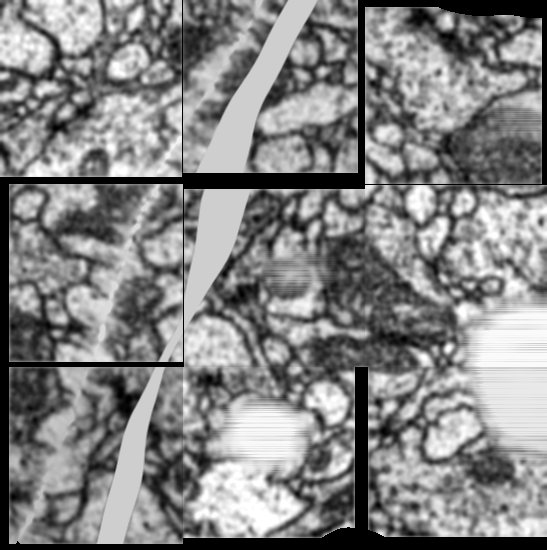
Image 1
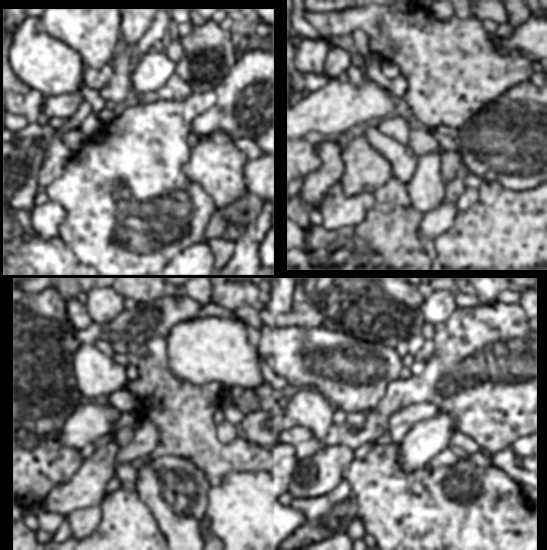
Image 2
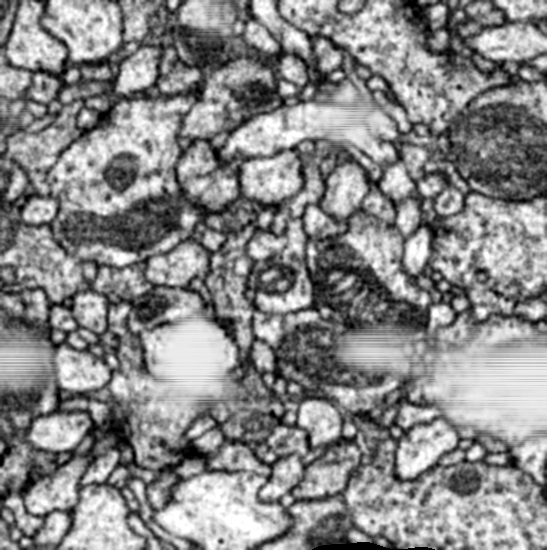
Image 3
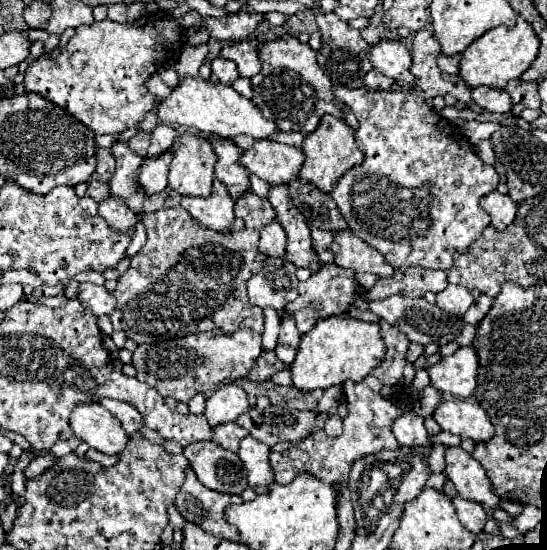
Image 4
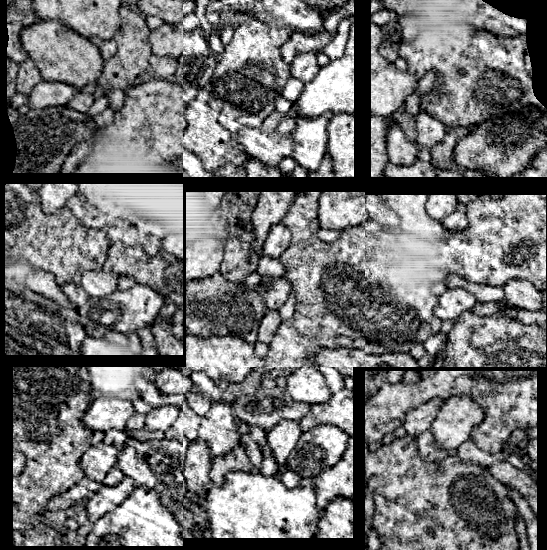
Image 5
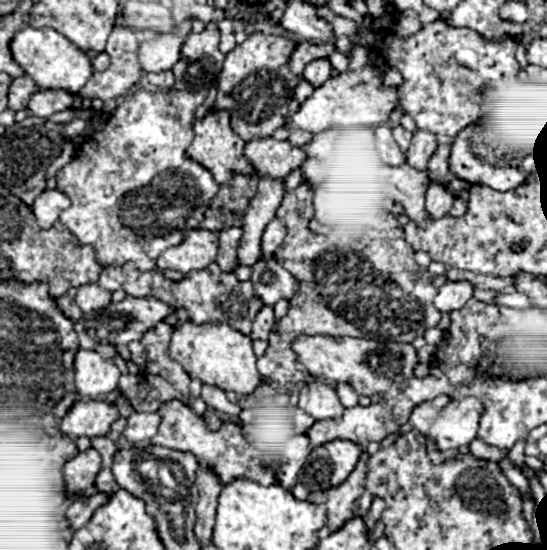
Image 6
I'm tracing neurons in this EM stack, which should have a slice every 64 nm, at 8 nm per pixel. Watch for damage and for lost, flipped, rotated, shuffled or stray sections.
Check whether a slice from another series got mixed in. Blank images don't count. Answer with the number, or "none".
none

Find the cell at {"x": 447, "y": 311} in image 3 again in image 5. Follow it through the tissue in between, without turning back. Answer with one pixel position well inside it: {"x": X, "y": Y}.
{"x": 452, "y": 304}

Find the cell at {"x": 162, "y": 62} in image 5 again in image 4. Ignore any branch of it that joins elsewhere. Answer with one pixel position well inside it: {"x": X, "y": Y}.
{"x": 374, "y": 80}

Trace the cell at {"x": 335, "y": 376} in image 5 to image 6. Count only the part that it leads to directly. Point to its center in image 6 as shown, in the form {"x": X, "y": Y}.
{"x": 349, "y": 397}

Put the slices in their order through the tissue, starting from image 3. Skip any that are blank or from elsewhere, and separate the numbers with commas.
3, 1, 2, 4, 6, 5

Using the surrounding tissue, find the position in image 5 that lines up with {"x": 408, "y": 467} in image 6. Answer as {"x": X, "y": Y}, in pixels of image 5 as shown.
{"x": 398, "y": 471}

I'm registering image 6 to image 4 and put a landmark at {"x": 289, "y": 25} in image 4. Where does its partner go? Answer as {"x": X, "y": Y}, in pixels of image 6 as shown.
{"x": 257, "y": 25}

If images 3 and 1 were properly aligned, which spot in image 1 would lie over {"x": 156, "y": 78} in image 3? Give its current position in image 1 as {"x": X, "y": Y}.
{"x": 139, "y": 73}

